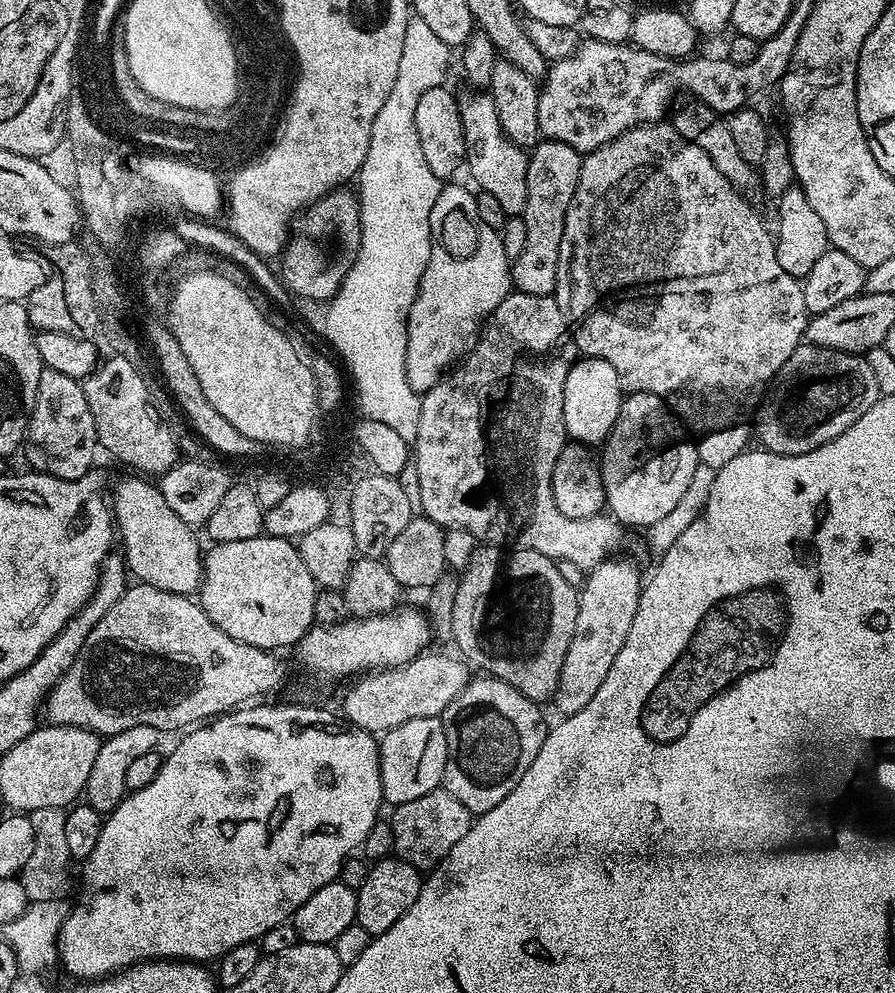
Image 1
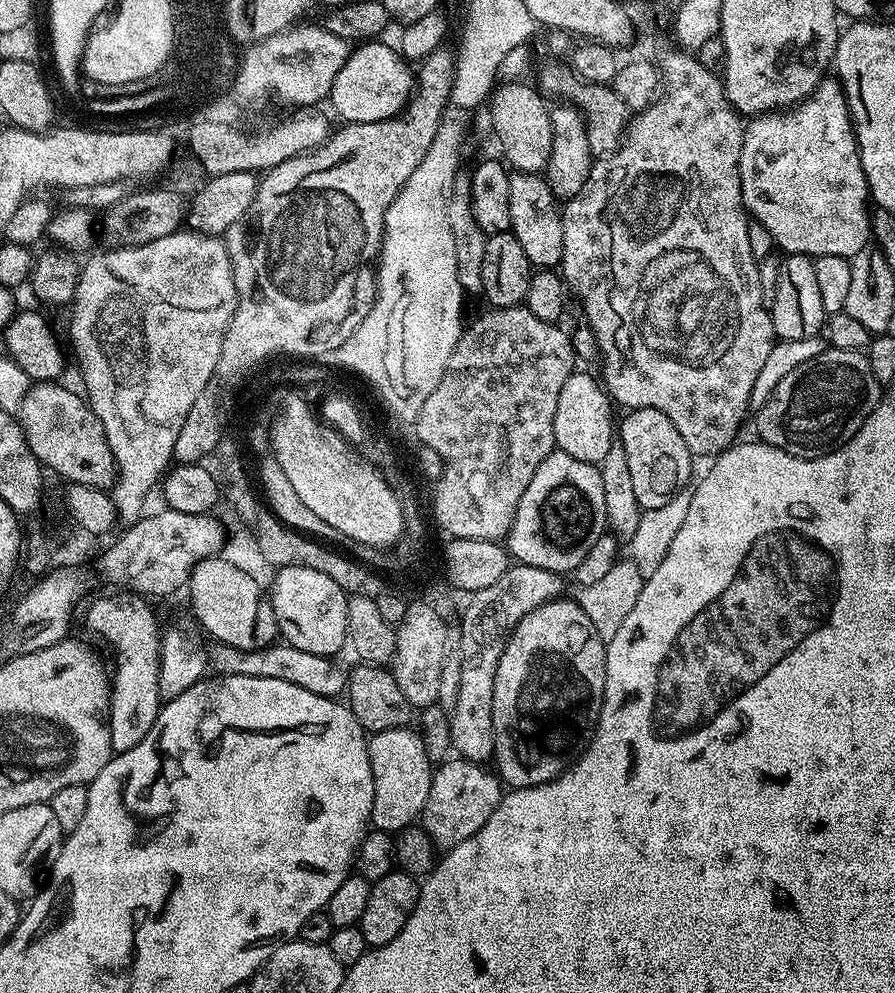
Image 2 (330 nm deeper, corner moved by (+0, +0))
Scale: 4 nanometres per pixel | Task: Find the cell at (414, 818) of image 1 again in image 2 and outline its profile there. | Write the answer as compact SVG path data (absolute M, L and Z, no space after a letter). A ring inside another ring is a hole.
M448 758L433 771L430 794L426 794L426 806L422 813L422 827L428 831L437 849L447 850L466 842L482 826L486 818L494 814L500 804L502 784L495 771L481 766L475 760Z

